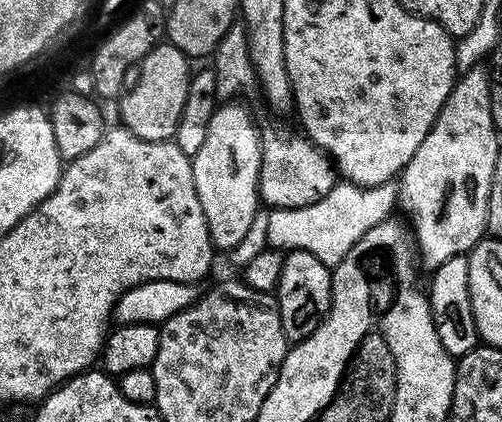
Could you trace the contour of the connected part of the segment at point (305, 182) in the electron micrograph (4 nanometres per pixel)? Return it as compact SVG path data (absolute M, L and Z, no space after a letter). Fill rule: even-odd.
M262 107L256 113L258 142L262 148L262 162L258 172L258 196L270 209L302 208L323 199L336 184L336 170L329 155L301 132L289 133L282 119L275 119L271 110Z

